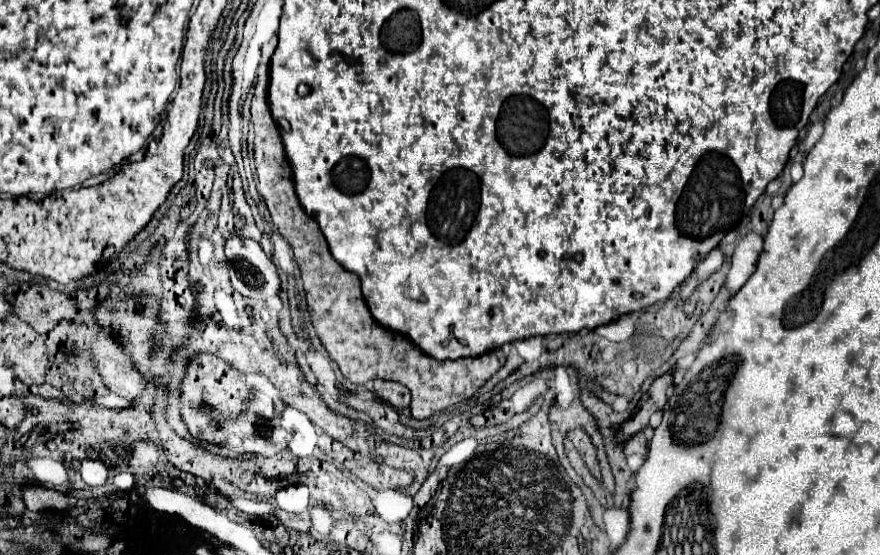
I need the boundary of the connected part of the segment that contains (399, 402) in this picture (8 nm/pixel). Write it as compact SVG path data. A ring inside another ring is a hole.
M377 379L373 385L373 393L381 399L387 401L395 407L409 407L411 403L411 393L407 387L403 387L401 383L395 381L387 381L387 379Z

